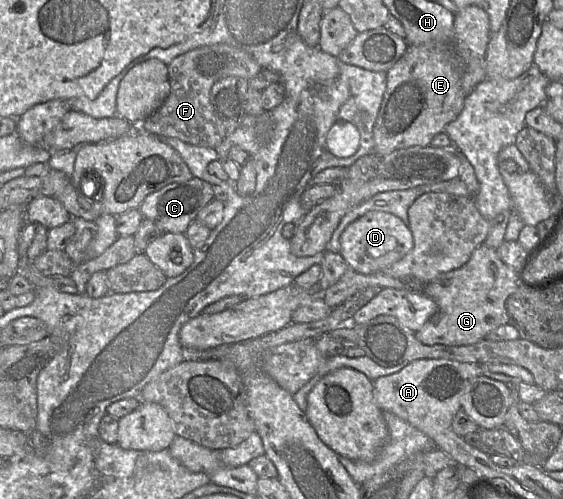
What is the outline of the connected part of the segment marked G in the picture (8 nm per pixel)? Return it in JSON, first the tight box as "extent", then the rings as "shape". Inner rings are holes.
{"extent":[414,243,519,346],"shape":[[[484,243],[479,245],[462,267],[439,275],[423,287],[423,294],[436,303],[437,310],[422,328],[414,333],[416,339],[428,346],[466,346],[482,341],[492,330],[508,324],[506,300],[519,288],[515,271],[500,260],[497,249]]]}

